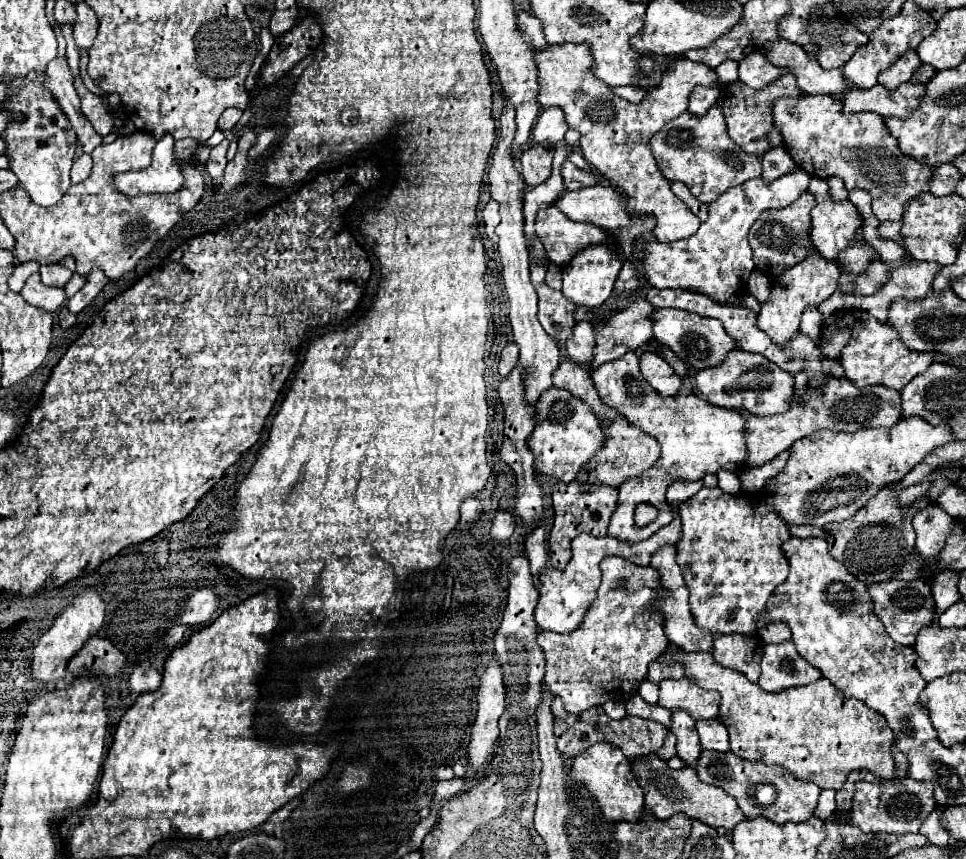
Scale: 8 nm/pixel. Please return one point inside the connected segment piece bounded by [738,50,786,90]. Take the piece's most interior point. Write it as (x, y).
(755, 70)

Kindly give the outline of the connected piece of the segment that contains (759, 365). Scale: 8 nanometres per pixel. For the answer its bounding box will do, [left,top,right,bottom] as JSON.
[696,350,794,416]

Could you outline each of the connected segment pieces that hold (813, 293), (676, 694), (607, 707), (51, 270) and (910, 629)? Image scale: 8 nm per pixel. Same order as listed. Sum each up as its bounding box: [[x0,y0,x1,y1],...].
[[758,250,840,344],[660,678,720,720],[603,700,626,720],[40,264,72,288],[868,580,936,646]]

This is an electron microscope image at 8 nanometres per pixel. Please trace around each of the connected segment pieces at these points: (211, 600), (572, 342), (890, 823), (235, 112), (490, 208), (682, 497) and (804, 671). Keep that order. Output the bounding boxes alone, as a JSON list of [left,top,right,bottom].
[[178,588,218,626],[566,322,594,364],[848,778,936,834],[218,108,242,132],[482,200,500,242],[668,482,704,506],[758,640,822,692]]

